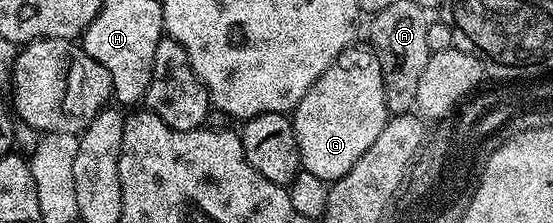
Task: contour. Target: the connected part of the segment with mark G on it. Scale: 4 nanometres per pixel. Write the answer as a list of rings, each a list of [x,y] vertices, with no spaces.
[[[355,43],[345,49],[312,83],[292,114],[302,169],[327,183],[339,181],[354,166],[388,120],[382,68],[373,48],[363,45]]]

